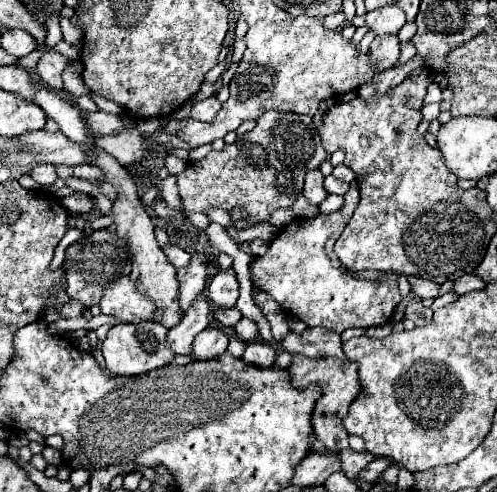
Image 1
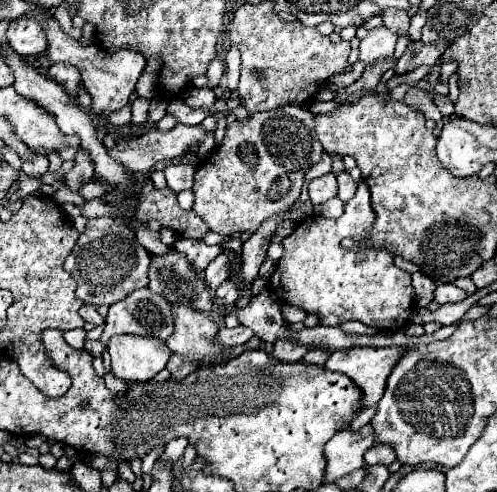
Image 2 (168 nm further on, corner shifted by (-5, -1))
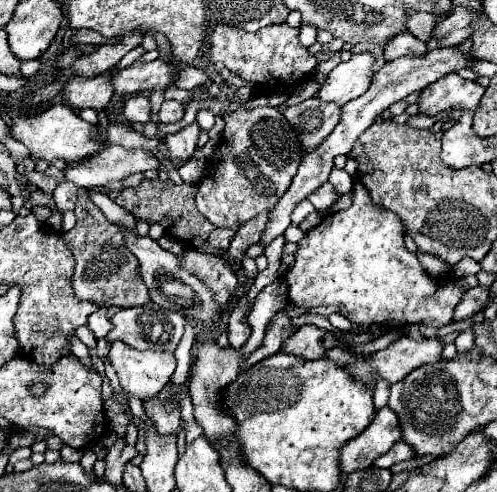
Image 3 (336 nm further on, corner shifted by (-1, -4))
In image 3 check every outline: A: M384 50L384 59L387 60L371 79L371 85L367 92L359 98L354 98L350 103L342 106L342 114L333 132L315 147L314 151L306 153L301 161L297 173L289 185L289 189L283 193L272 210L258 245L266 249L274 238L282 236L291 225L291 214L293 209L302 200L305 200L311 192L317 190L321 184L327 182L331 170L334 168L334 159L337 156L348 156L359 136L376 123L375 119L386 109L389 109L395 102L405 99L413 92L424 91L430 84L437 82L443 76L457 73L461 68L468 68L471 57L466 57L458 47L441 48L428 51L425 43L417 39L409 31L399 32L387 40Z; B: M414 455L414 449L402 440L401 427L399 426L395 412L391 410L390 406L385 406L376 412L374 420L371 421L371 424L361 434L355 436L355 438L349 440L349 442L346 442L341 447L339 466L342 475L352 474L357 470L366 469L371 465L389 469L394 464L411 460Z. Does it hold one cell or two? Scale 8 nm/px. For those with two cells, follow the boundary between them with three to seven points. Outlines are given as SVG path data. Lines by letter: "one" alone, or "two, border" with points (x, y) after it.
A: two, border (428, 51), (420, 56), (404, 55), (387, 61)
B: two, border (401, 440), (382, 453), (373, 462), (374, 464)

